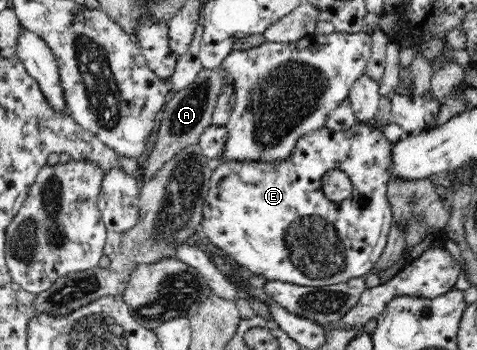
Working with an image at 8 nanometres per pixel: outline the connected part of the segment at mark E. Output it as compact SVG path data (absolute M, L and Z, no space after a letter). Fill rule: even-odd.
M357 122L348 130L334 132L329 128L320 128L302 136L296 144L294 152L290 154L290 158L286 158L284 162L224 162L218 168L213 169L210 178L210 186L205 204L202 209L201 224L206 236L212 241L214 246L218 246L230 256L230 261L236 264L247 274L260 275L267 278L268 281L282 281L307 287L321 287L331 284L342 284L366 274L376 262L380 260L382 252L384 252L387 244L388 234L393 225L392 209L390 201L388 201L387 184L393 179L391 174L392 166L392 148L393 144L386 140L382 128L376 123ZM330 170L340 170L344 172L352 183L351 195L342 200L342 202L332 202L326 198L322 190L322 176Z

